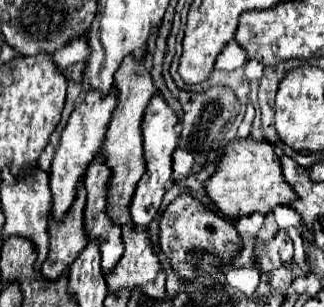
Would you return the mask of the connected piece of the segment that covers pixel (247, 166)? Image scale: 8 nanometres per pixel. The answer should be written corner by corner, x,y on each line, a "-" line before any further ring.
253,137
231,141
225,147
223,159
217,165
215,175
205,183
207,193
215,207
227,219
239,219
251,213
267,215
277,205
289,205
297,199
293,187
283,179
281,161
275,155
275,149
267,141
257,141

